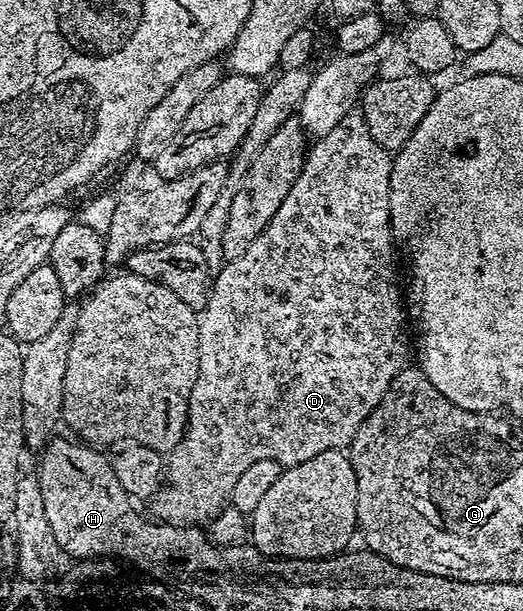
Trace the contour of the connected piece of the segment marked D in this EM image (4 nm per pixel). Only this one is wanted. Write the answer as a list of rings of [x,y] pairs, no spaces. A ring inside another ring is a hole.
[[[354,113],[343,117],[327,137],[316,140],[308,148],[305,164],[301,166],[295,185],[283,197],[283,205],[271,217],[271,221],[251,241],[251,245],[237,259],[230,259],[216,272],[212,280],[209,303],[200,312],[199,322],[199,377],[195,389],[191,389],[189,402],[189,423],[185,435],[167,455],[167,485],[151,500],[152,518],[162,523],[178,525],[205,525],[225,510],[230,502],[235,485],[243,472],[255,461],[275,461],[282,468],[294,467],[319,453],[339,451],[352,443],[359,425],[383,401],[387,389],[411,365],[409,359],[409,327],[405,324],[405,303],[401,300],[401,283],[397,280],[397,259],[393,256],[395,236],[389,219],[389,186],[393,173],[393,159],[390,152],[371,137],[364,118]]]

